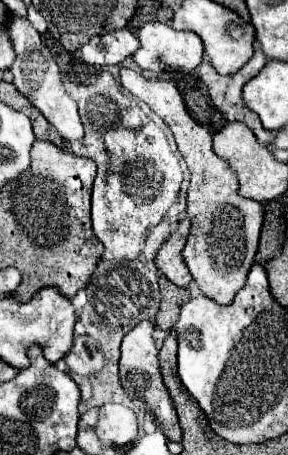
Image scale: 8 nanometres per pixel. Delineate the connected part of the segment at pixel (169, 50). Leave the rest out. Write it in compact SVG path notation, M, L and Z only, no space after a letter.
M146 23L144 27L138 29L138 41L140 47L132 55L134 61L138 63L140 69L146 71L182 71L182 73L192 73L204 57L204 47L202 41L196 33L192 31L176 31L166 23Z

